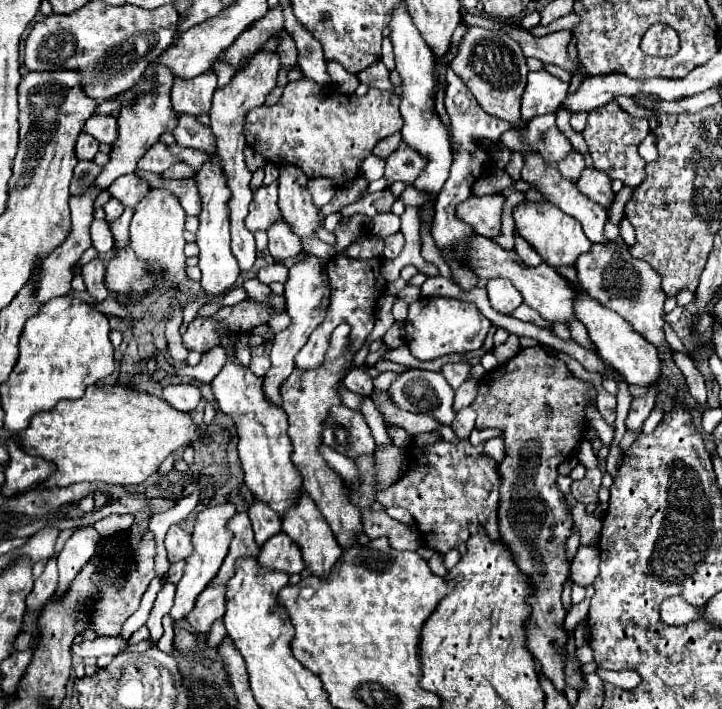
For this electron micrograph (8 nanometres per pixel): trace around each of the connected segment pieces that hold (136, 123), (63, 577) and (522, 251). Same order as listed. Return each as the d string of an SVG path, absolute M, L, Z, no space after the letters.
M161 70L161 78L157 78L157 82L161 82L161 86L157 86L153 94L145 94L145 98L137 98L137 106L133 106L133 110L123 110L121 116L117 118L119 138L113 144L111 162L103 166L103 174L101 178L97 178L97 186L101 186L101 190L107 190L115 178L133 172L137 168L139 158L147 152L147 148L151 148L163 132L173 132L173 128L177 126L177 112L173 110L169 98L169 90L173 84L169 82L169 70Z
M87 526L87 528L77 530L67 540L65 548L57 556L59 584L57 584L57 590L55 590L55 598L63 598L65 596L65 592L71 588L71 582L77 578L77 574L81 572L81 568L97 552L99 540L101 540L101 536L97 534L97 530L93 526Z
M515 232L513 236L515 236L515 246L513 246L513 250L517 252L517 256L519 256L527 266L539 266L543 260L541 260L541 256L531 248L531 244L529 244L519 232Z

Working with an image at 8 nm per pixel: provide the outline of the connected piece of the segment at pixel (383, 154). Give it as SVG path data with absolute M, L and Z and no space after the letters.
M395 132L395 134L383 138L383 140L377 144L375 150L373 150L373 154L379 156L379 158L387 158L395 148L399 148L399 144L401 144L401 134Z

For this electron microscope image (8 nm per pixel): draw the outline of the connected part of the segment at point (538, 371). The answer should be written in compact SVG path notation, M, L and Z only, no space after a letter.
M541 346L521 348L509 364L487 372L479 380L479 392L471 402L477 412L477 428L503 430L507 456L499 466L503 480L499 500L499 532L503 542L517 554L521 570L541 586L533 598L533 630L529 630L529 650L541 664L541 672L553 686L565 690L563 646L567 636L563 630L565 608L561 606L563 584L569 576L565 560L565 542L573 532L573 518L567 510L565 496L557 490L557 466L583 440L585 404L593 402L597 388L593 382L573 376L567 364L547 354Z

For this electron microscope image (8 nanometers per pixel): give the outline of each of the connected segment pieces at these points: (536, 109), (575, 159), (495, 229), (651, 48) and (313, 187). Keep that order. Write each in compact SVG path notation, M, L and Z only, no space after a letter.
M545 70L529 72L527 86L521 96L521 122L529 122L529 118L541 114L553 114L565 100L567 88L567 82L561 82Z
M573 150L573 154L569 154L569 158L565 158L565 162L561 162L561 166L557 166L557 168L559 168L561 176L565 176L577 184L577 180L581 178L581 172L585 170L585 160L579 152Z
M503 194L493 196L473 196L467 202L457 206L457 216L471 224L473 230L481 236L499 236L501 234L501 216L503 216Z
M653 24L641 40L641 50L649 56L669 58L679 50L679 36L673 28L663 24Z
M325 178L309 180L307 190L309 190L309 194L313 196L313 204L315 204L317 208L323 208L323 206L333 198L333 194L335 194L333 182L329 182L329 180L325 180Z

